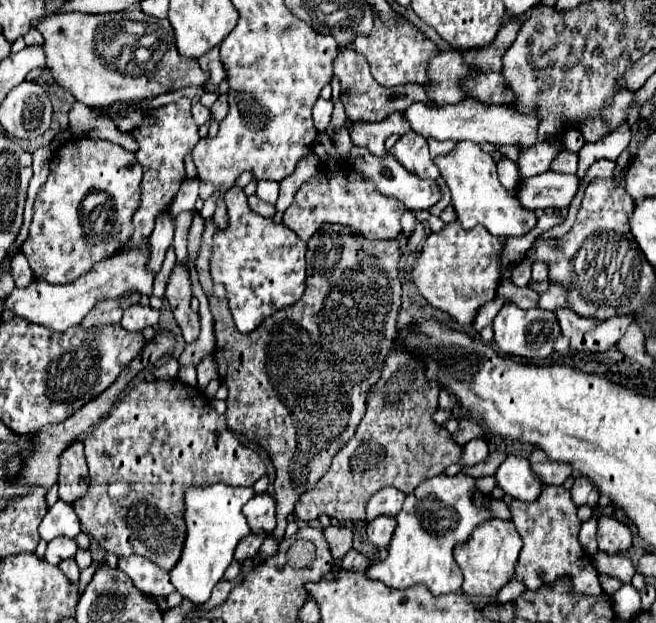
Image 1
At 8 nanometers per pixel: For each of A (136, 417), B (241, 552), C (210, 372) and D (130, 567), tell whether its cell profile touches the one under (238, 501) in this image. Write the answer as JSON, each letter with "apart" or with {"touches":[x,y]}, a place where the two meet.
{"A":{"touches":[183,509]},"B":{"touches":[237,544]},"C":"apart","D":{"touches":[171,581]}}

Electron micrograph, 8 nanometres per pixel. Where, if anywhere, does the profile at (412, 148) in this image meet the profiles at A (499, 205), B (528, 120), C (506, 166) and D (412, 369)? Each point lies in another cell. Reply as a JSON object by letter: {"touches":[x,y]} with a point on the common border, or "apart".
{"A":{"touches":[436,166]},"B":{"touches":[419,133]},"C":"apart","D":"apart"}

